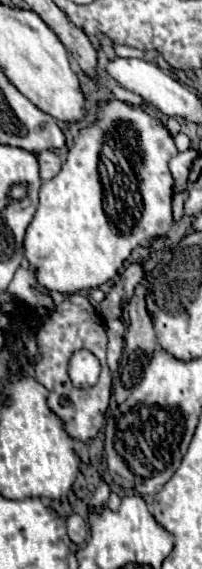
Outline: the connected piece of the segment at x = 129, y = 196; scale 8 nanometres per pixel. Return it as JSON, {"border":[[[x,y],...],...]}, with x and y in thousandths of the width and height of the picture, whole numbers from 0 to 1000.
{"border":[[[550,176],[530,183],[500,186],[490,193],[490,211],[470,221],[450,225],[421,225],[401,228],[401,236],[371,243],[371,257],[342,264],[332,271],[332,281],[302,295],[302,302],[243,316],[243,320],[213,320],[203,334],[193,334],[193,362],[183,362],[183,373],[163,380],[163,390],[144,394],[134,401],[134,411],[124,411],[124,453],[144,460],[144,475],[163,475],[183,496],[233,506],[243,513],[302,513],[302,517],[361,517],[361,513],[391,513],[391,510],[450,510],[450,506],[490,506],[500,499],[540,496],[579,475],[609,467],[609,460],[649,450],[649,443],[708,429],[718,422],[748,422],[767,415],[817,415],[847,397],[856,397],[856,380],[847,380],[847,330],[856,330],[856,313],[837,306],[837,295],[827,295],[827,285],[847,274],[876,271],[876,260],[856,253],[856,243],[847,236],[797,221],[787,211],[748,207],[708,190],[688,186],[639,186],[629,179],[589,179],[589,176]]]}

